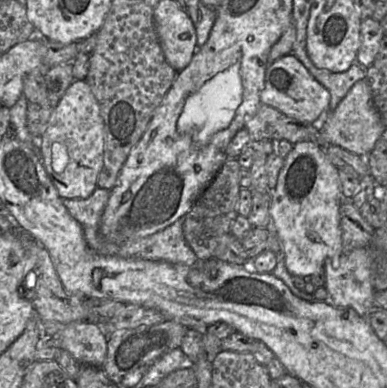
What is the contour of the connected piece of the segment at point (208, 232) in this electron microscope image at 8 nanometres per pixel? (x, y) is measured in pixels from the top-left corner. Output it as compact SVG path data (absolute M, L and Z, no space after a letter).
M227 158L213 180L184 216L184 238L201 261L213 258L213 252L220 238L226 233L231 233L231 223L238 215L237 204L241 188L239 184L240 169L237 158Z

